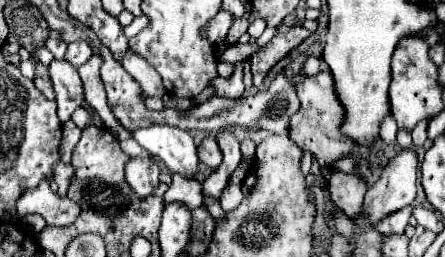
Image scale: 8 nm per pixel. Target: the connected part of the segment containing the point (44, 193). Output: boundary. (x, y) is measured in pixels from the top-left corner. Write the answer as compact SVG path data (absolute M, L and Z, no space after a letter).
M43 180L43 184L31 192L23 192L17 204L17 214L39 214L46 220L47 226L54 227L69 226L79 212L81 210L73 200L59 196L59 192L51 186L51 180Z

